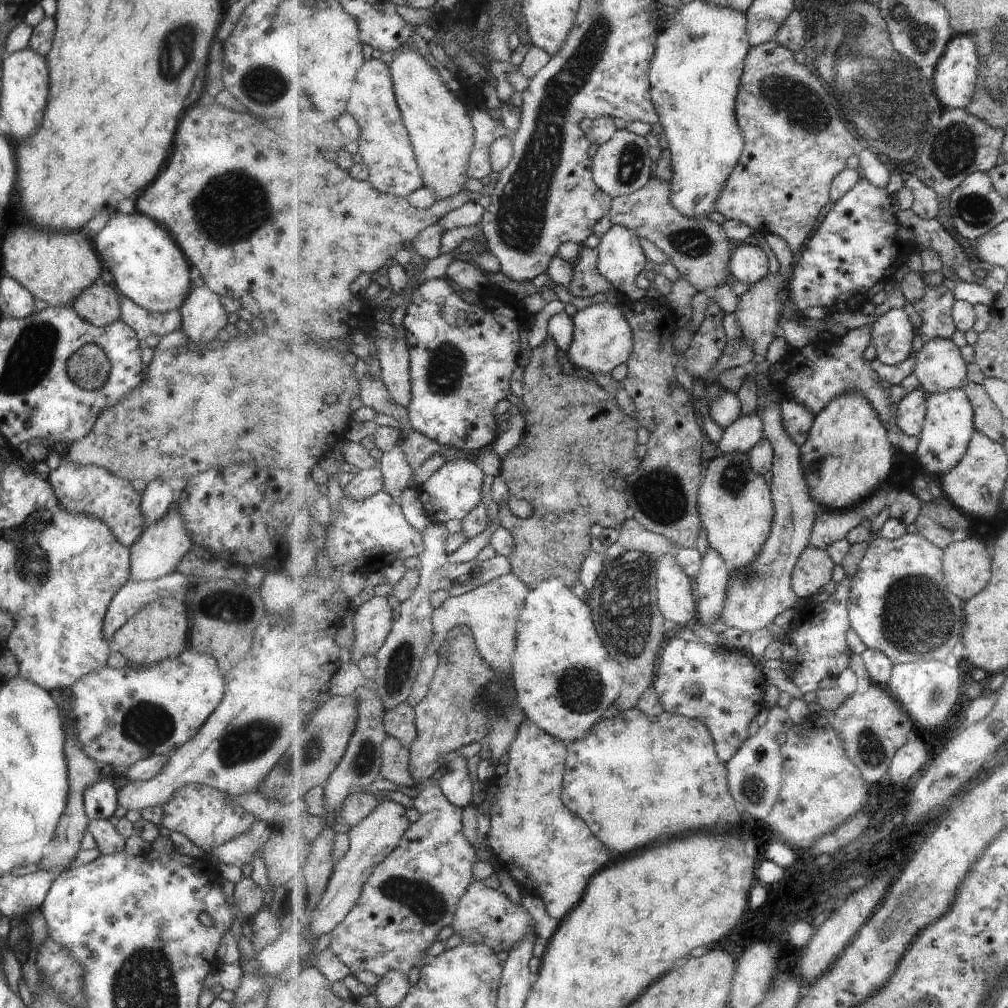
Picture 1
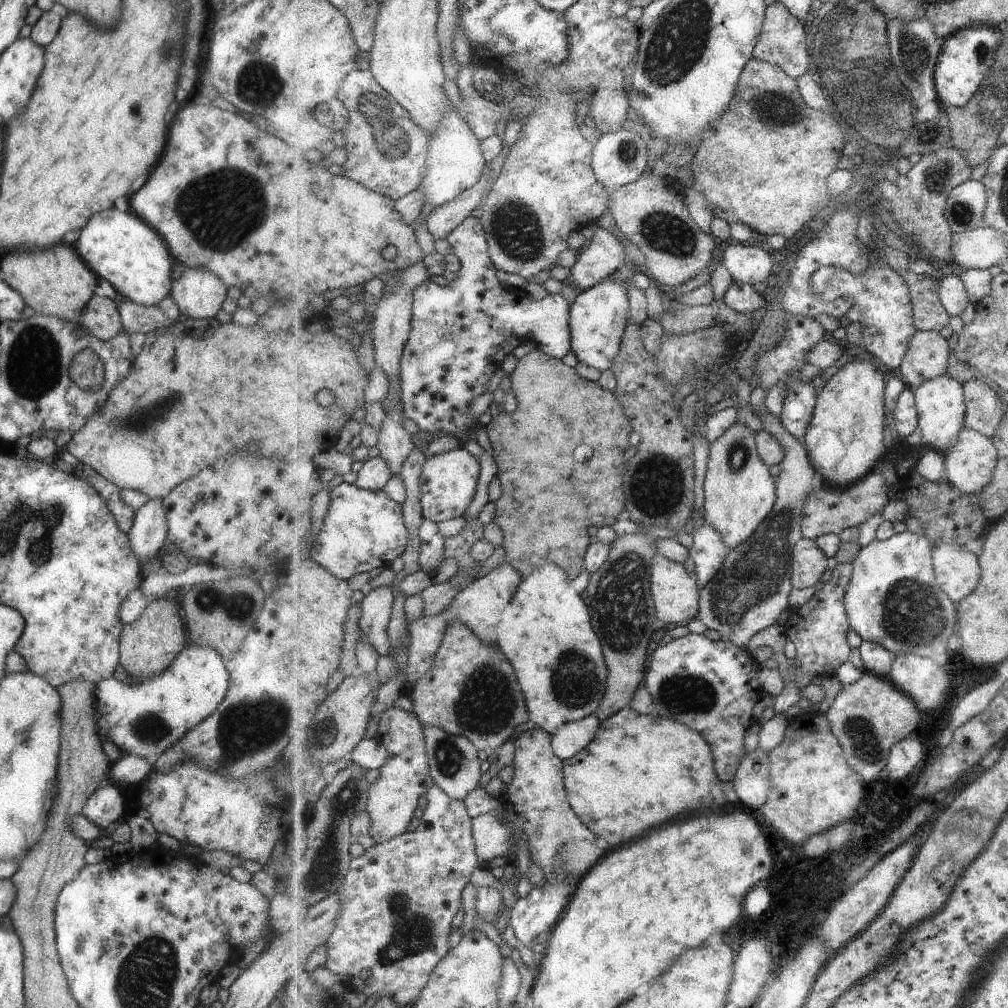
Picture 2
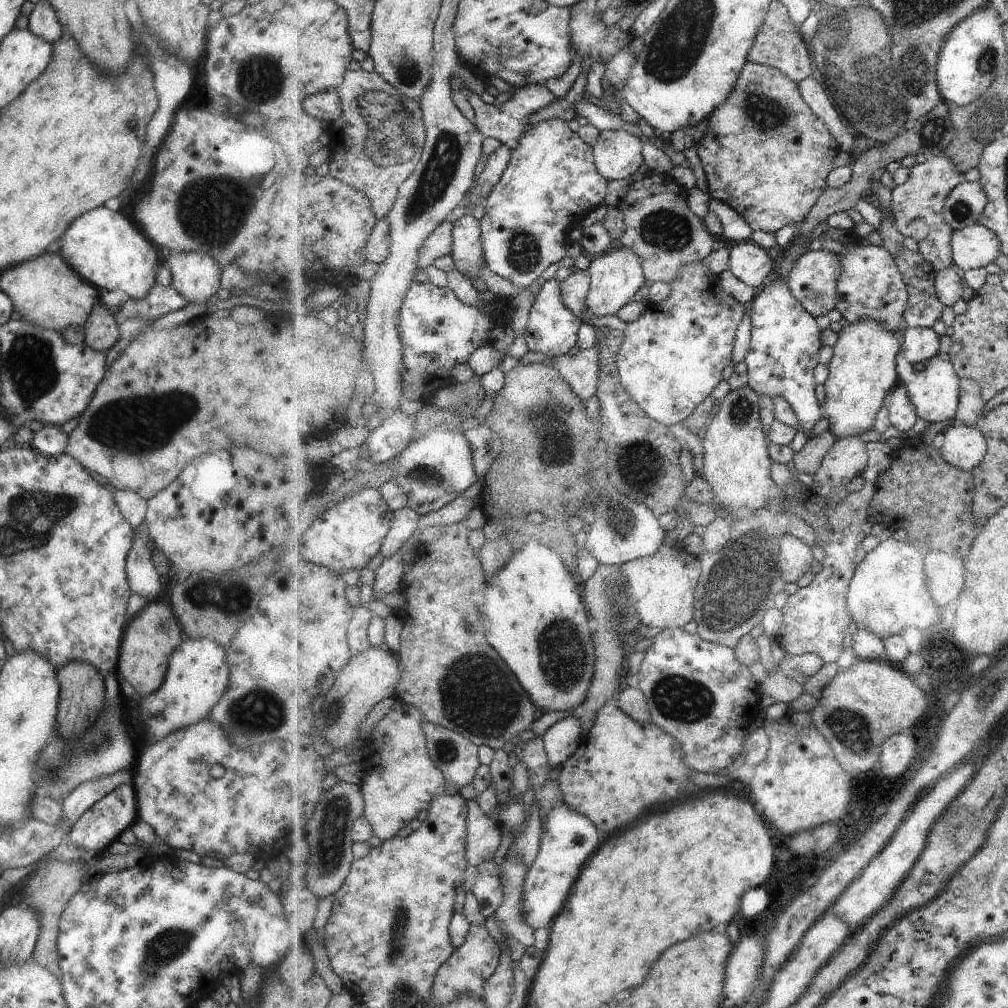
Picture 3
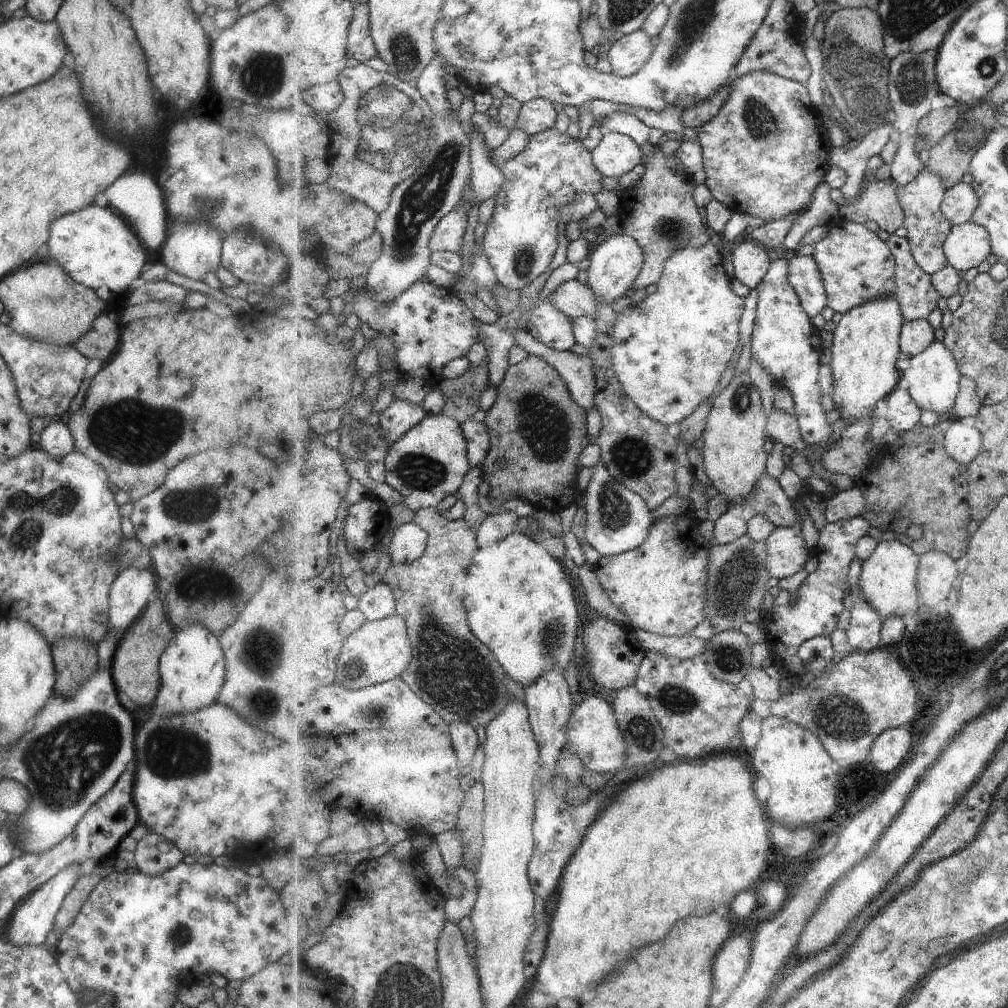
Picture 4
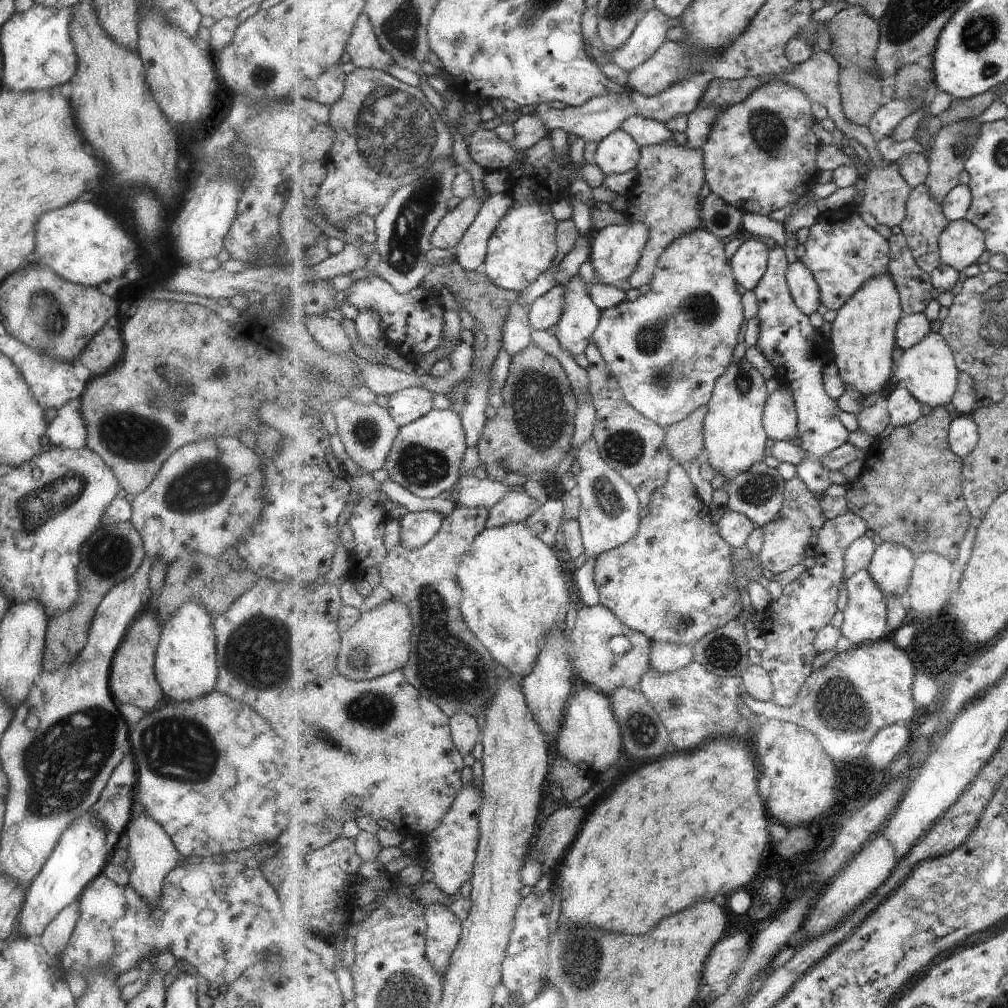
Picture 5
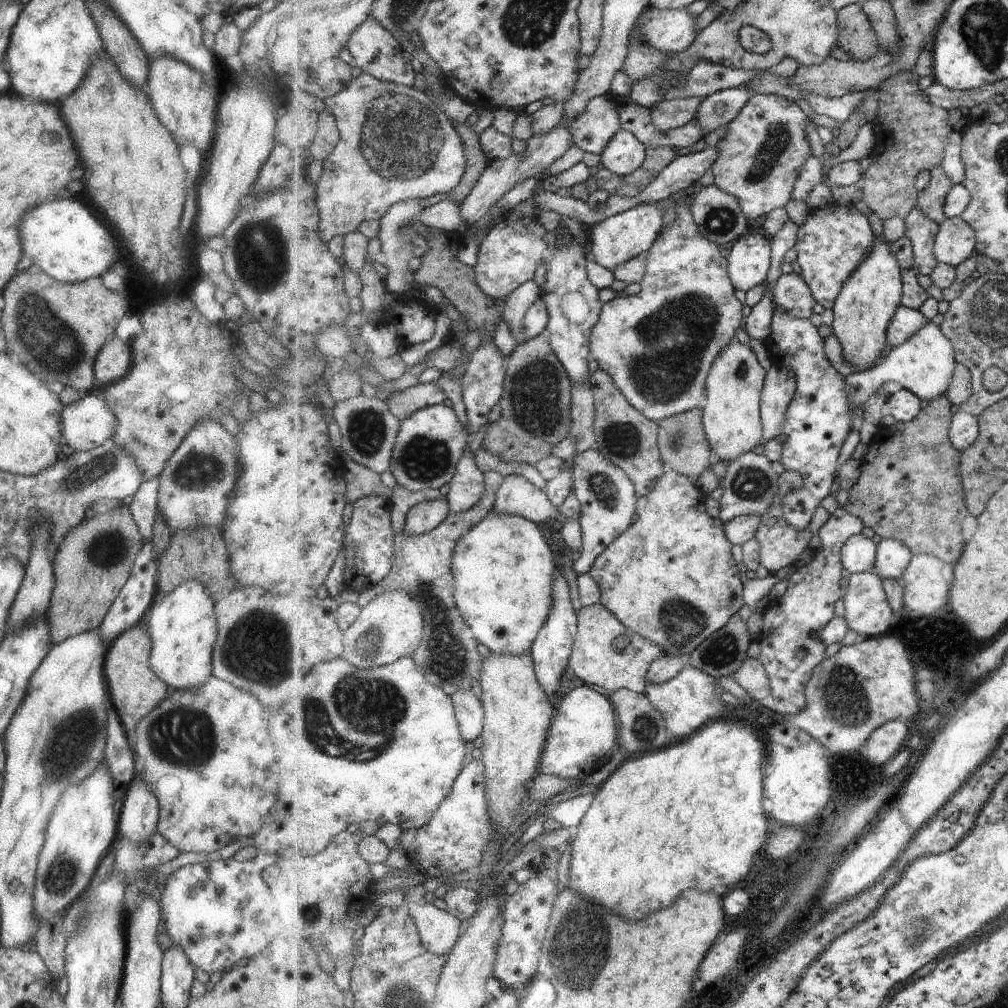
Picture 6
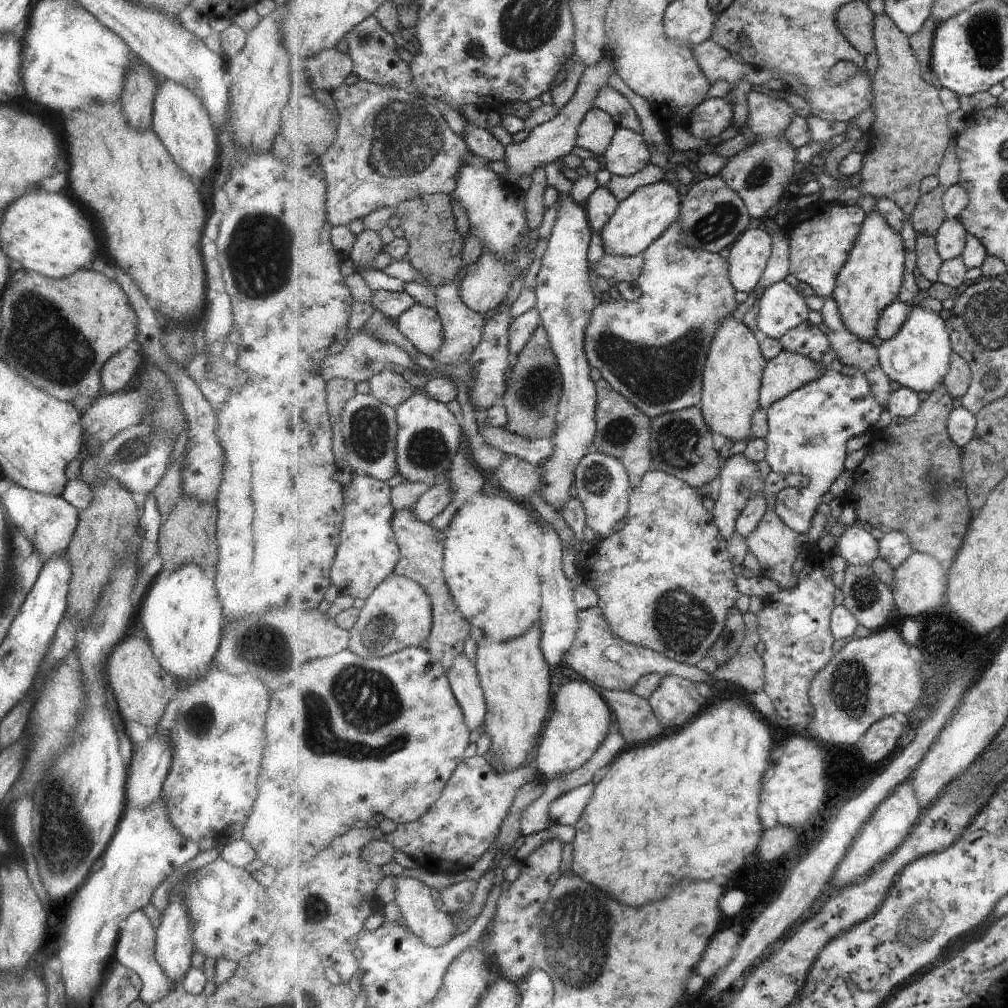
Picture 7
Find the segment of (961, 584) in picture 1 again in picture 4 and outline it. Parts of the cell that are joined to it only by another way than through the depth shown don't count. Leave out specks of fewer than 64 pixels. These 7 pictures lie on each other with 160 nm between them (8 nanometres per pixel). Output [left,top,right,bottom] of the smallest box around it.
[918,551,959,609]

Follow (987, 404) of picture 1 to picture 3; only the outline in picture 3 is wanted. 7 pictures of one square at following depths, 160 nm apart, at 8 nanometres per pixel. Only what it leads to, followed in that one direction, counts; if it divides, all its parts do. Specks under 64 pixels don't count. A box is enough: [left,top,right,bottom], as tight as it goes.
[955,380,987,427]

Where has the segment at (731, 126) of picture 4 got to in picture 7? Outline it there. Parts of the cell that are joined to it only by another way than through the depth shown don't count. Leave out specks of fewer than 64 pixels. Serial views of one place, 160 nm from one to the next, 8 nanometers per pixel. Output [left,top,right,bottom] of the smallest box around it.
[720,91,797,220]

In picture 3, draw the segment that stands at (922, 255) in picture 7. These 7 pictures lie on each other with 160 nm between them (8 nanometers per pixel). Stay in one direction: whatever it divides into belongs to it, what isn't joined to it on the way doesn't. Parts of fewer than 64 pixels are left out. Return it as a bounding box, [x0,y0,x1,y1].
[890,154,966,273]

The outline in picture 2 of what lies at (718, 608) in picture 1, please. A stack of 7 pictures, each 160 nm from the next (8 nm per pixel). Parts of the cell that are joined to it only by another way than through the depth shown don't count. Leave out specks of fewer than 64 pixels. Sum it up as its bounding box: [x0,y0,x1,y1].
[690,525,729,591]

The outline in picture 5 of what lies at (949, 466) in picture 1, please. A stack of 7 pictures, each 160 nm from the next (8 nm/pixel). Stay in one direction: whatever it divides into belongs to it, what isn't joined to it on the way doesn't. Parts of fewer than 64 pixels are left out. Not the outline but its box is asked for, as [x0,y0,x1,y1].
[894,332,959,409]

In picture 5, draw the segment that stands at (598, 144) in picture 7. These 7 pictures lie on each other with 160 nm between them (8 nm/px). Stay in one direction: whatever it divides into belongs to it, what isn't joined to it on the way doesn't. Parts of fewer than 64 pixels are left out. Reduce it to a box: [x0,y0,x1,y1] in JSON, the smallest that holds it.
[532,73,716,144]

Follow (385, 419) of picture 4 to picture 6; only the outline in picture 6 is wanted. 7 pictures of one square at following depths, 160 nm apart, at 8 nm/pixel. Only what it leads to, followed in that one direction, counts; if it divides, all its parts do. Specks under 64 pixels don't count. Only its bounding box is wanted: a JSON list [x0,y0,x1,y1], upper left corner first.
[387,381,449,421]

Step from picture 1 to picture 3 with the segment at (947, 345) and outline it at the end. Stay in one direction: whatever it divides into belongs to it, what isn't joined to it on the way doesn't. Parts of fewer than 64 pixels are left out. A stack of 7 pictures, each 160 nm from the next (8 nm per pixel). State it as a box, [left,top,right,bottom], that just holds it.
[897,327,940,385]

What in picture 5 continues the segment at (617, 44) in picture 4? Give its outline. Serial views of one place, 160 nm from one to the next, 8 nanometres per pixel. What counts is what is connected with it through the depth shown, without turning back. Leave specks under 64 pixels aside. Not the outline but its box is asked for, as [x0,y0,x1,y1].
[613,9,671,74]

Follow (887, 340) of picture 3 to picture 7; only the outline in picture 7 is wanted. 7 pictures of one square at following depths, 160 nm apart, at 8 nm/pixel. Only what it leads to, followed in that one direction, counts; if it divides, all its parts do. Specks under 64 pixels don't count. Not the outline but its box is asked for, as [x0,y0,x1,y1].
[833,211,905,343]

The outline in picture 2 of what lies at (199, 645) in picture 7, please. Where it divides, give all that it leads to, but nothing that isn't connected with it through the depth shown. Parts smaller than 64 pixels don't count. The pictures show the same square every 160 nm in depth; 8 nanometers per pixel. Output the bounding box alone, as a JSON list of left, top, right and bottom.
[95,644,229,757]

